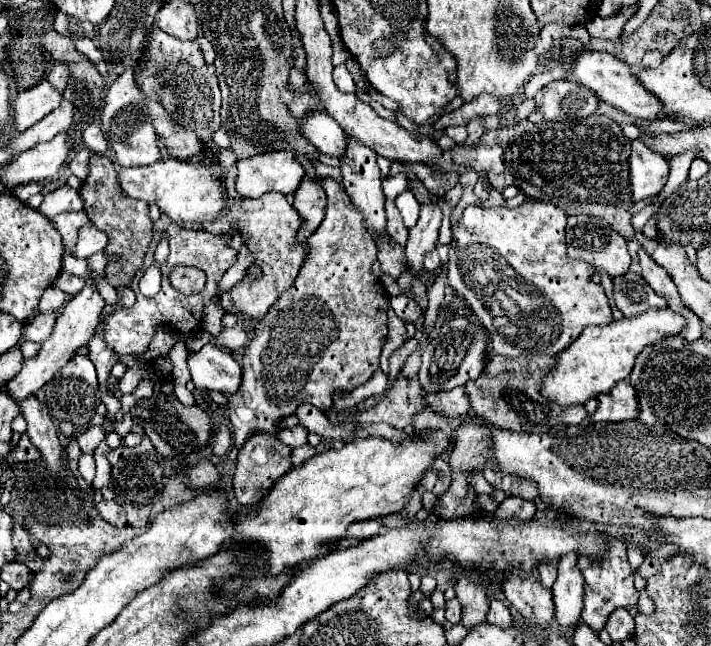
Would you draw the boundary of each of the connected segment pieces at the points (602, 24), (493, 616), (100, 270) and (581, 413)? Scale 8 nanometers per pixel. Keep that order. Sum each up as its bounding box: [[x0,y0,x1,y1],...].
[[587,7,639,39],[487,599,513,629],[89,253,109,277],[465,353,587,433]]

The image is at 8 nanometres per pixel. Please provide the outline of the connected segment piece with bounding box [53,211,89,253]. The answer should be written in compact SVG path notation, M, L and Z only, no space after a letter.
M71 211L71 213L63 213L63 215L53 217L53 225L55 225L55 229L61 233L61 237L63 237L65 251L69 251L69 253L73 251L73 245L75 245L75 241L77 241L77 231L79 231L85 223L89 223L85 211L77 211L77 213Z

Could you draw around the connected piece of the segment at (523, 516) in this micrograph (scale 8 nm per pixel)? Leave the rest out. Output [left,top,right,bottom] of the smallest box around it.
[495,497,535,521]

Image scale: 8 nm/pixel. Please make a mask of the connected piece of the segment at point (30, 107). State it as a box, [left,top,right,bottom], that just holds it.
[13,79,63,131]

